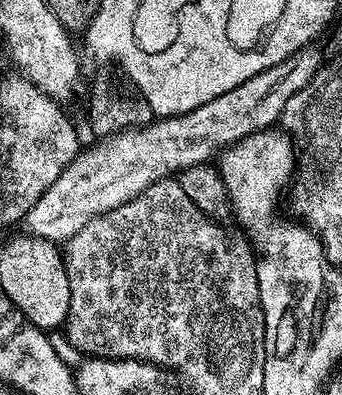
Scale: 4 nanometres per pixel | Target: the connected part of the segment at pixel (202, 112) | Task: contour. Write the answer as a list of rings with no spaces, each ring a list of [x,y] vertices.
[[[315,45],[303,47],[291,57],[285,58],[278,65],[265,69],[263,73],[248,78],[242,85],[233,90],[215,97],[206,105],[189,110],[185,114],[164,116],[152,121],[152,123],[138,128],[121,130],[109,137],[98,140],[95,146],[80,150],[76,158],[72,159],[67,169],[55,179],[39,197],[39,201],[28,211],[23,220],[27,227],[26,232],[30,236],[46,239],[54,243],[64,243],[75,233],[97,216],[114,211],[119,205],[133,200],[139,193],[146,191],[150,185],[159,179],[170,178],[179,171],[195,165],[209,163],[225,147],[253,135],[255,131],[268,130],[281,118],[281,113],[287,105],[287,101],[294,96],[299,89],[305,88],[311,77],[317,72],[323,62]]]

